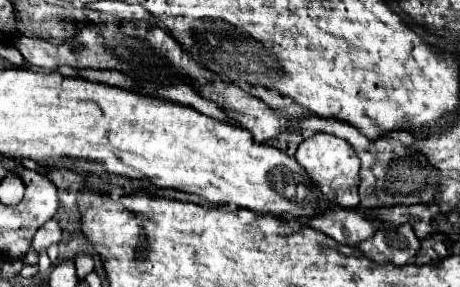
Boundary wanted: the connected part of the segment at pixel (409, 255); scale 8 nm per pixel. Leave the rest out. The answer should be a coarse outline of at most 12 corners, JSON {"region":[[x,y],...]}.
{"region":[[386,225],[358,247],[370,261],[414,263],[410,225]]}

